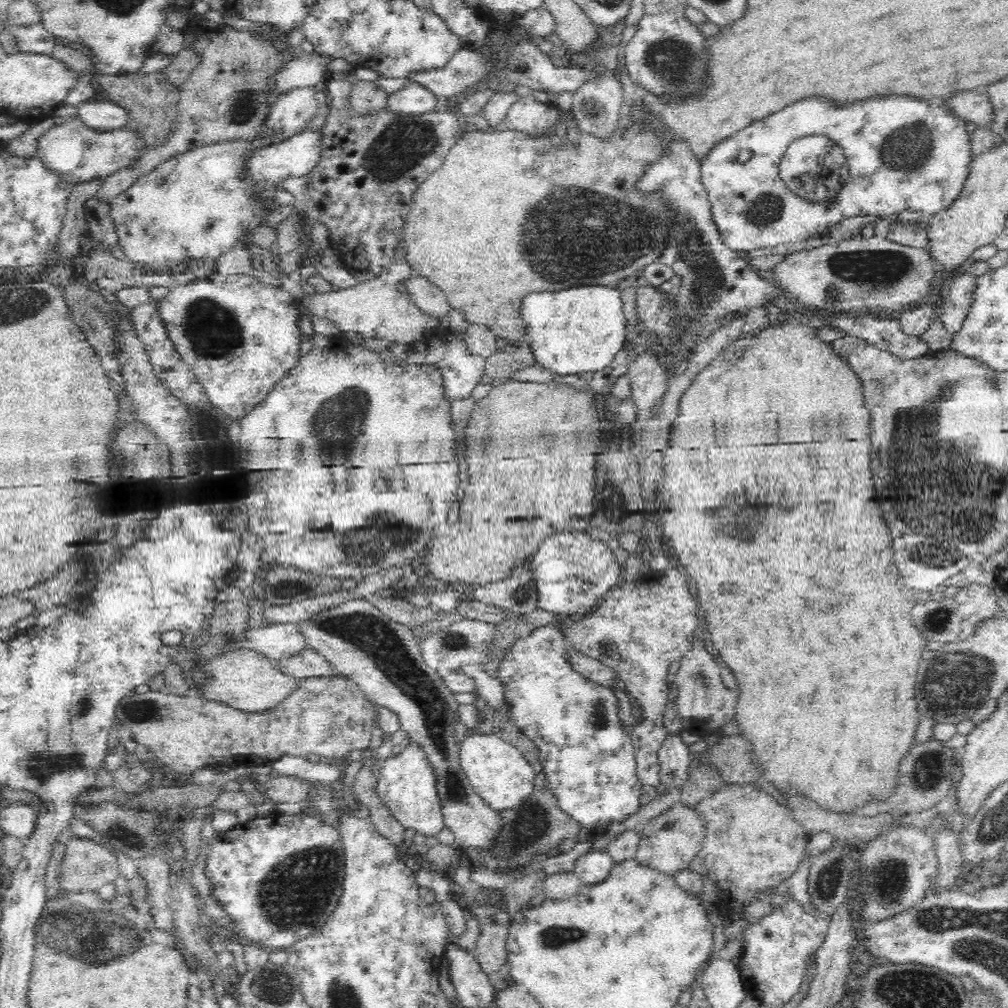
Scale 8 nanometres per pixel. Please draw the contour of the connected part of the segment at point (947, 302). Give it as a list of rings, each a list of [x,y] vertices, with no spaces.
[[[966,272],[954,278],[950,288],[944,291],[944,302],[937,310],[937,316],[943,322],[946,332],[954,334],[962,328],[971,305],[974,287],[975,276]]]

